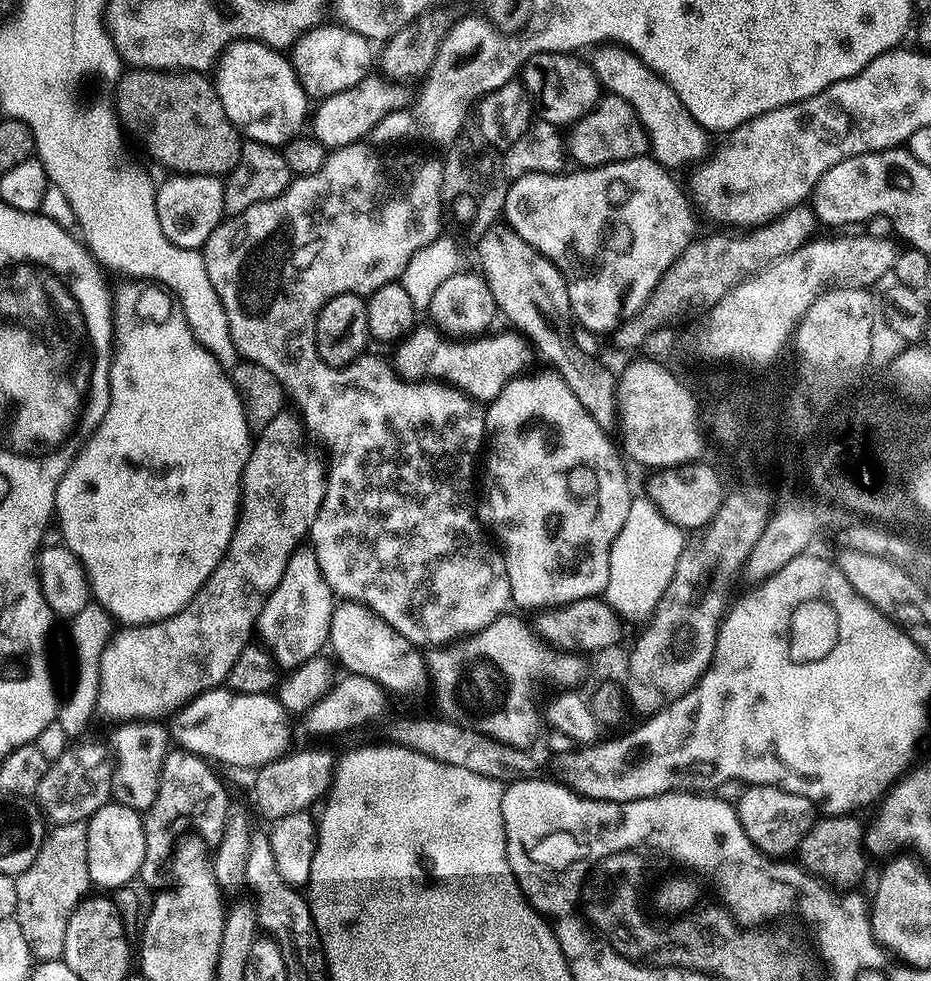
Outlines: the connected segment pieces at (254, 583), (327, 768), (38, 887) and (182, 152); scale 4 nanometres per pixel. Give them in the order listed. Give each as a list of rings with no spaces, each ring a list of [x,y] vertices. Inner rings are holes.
[[[283,410],[276,418],[271,419],[266,428],[255,437],[250,450],[250,458],[246,462],[244,473],[240,479],[240,515],[236,517],[236,529],[230,538],[230,546],[226,550],[222,562],[218,562],[214,574],[210,574],[210,578],[206,578],[206,582],[198,590],[198,594],[194,594],[192,601],[177,615],[150,624],[127,625],[113,633],[111,640],[102,650],[100,658],[100,681],[98,682],[95,709],[100,716],[102,714],[108,720],[116,720],[115,722],[152,722],[157,718],[164,718],[160,716],[166,715],[165,717],[167,717],[169,714],[175,713],[194,697],[200,696],[203,692],[209,692],[211,688],[219,688],[227,681],[231,667],[234,666],[234,662],[238,661],[238,656],[242,654],[244,648],[250,644],[250,636],[256,632],[256,620],[260,616],[262,606],[270,593],[278,586],[278,582],[282,582],[282,573],[286,570],[287,562],[290,562],[296,547],[305,543],[306,537],[311,533],[314,518],[318,518],[318,510],[322,506],[326,468],[321,461],[319,464],[318,461],[312,460],[311,454],[304,449],[304,440],[306,441],[306,433],[299,415],[288,410]]]
[[[304,748],[301,752],[289,751],[274,762],[255,769],[256,781],[252,784],[252,796],[256,799],[256,808],[273,822],[287,815],[308,812],[316,799],[327,793],[332,786],[334,756],[320,748]],[[320,796],[320,797],[319,797]]]
[[[85,821],[55,825],[45,835],[38,850],[38,858],[34,858],[34,862],[30,862],[26,870],[15,877],[17,906],[14,918],[22,930],[22,938],[26,938],[26,946],[30,946],[33,961],[58,960],[63,957],[70,914],[93,887],[90,866],[86,862],[87,833]]]
[[[132,68],[115,81],[116,104],[114,111],[129,137],[133,136],[148,151],[152,160],[157,160],[167,171],[182,176],[227,177],[240,160],[242,137],[236,127],[226,118],[222,102],[216,93],[216,85],[203,72],[161,70],[159,68]]]

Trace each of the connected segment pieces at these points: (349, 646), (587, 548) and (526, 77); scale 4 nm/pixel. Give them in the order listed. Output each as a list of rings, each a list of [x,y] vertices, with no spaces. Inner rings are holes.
[[[340,602],[333,607],[328,644],[336,651],[345,673],[370,678],[383,685],[390,694],[412,692],[423,684],[425,687],[426,660],[421,649],[411,644],[402,634],[398,634],[398,630],[394,630],[390,622],[374,614],[374,610],[364,604]]]
[[[555,370],[544,371],[548,372],[529,371],[527,374],[514,377],[487,405],[484,414],[486,455],[482,460],[484,501],[479,501],[478,504],[481,524],[495,537],[503,551],[506,574],[510,578],[512,604],[520,608],[538,608],[537,610],[560,608],[566,604],[578,602],[580,599],[599,597],[603,593],[610,578],[610,550],[614,546],[614,538],[618,538],[622,526],[626,526],[626,518],[630,514],[630,502],[634,495],[634,489],[628,485],[628,476],[624,473],[625,461],[622,459],[617,445],[616,448],[612,445],[612,440],[608,437],[611,435],[605,429],[600,428],[598,422],[594,422],[594,418],[590,418],[590,414],[586,414],[582,402],[578,402],[578,398],[574,398],[570,386],[566,386],[564,379]]]
[[[543,52],[534,54],[524,63],[522,69],[522,83],[524,91],[528,93],[535,115],[546,122],[559,126],[571,126],[581,120],[602,98],[600,80],[594,74],[591,63],[587,59],[579,60],[579,55],[567,52]]]

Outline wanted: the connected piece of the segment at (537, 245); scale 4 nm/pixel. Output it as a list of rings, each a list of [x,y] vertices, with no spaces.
[[[651,155],[630,158],[629,160],[619,160],[609,164],[599,164],[597,168],[585,168],[583,166],[575,169],[577,172],[563,170],[561,172],[530,172],[524,176],[513,179],[508,186],[506,202],[504,203],[503,219],[509,228],[514,229],[523,240],[530,242],[534,250],[541,252],[564,276],[564,281],[568,287],[568,307],[570,309],[571,319],[577,325],[595,334],[603,334],[615,329],[621,323],[622,317],[635,315],[643,308],[645,301],[652,296],[653,289],[656,288],[661,277],[677,256],[684,252],[686,246],[691,244],[696,232],[696,216],[694,205],[690,199],[689,193],[680,189],[680,184],[675,180],[673,173],[659,164],[657,160],[652,159]]]

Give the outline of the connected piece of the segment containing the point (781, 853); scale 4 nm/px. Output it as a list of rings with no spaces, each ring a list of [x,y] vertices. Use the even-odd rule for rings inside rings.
[[[754,784],[745,787],[742,798],[735,801],[736,817],[742,822],[742,830],[765,856],[788,858],[797,851],[802,838],[818,819],[816,805],[802,794],[794,794],[776,784]]]

